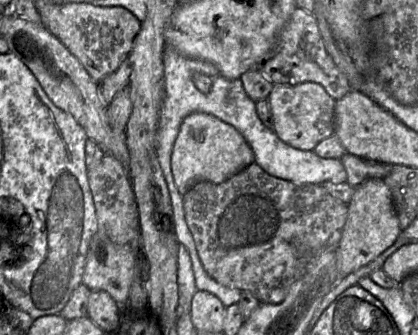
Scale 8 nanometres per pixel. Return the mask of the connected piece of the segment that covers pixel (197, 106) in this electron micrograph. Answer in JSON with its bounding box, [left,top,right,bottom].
[156,45,347,308]

